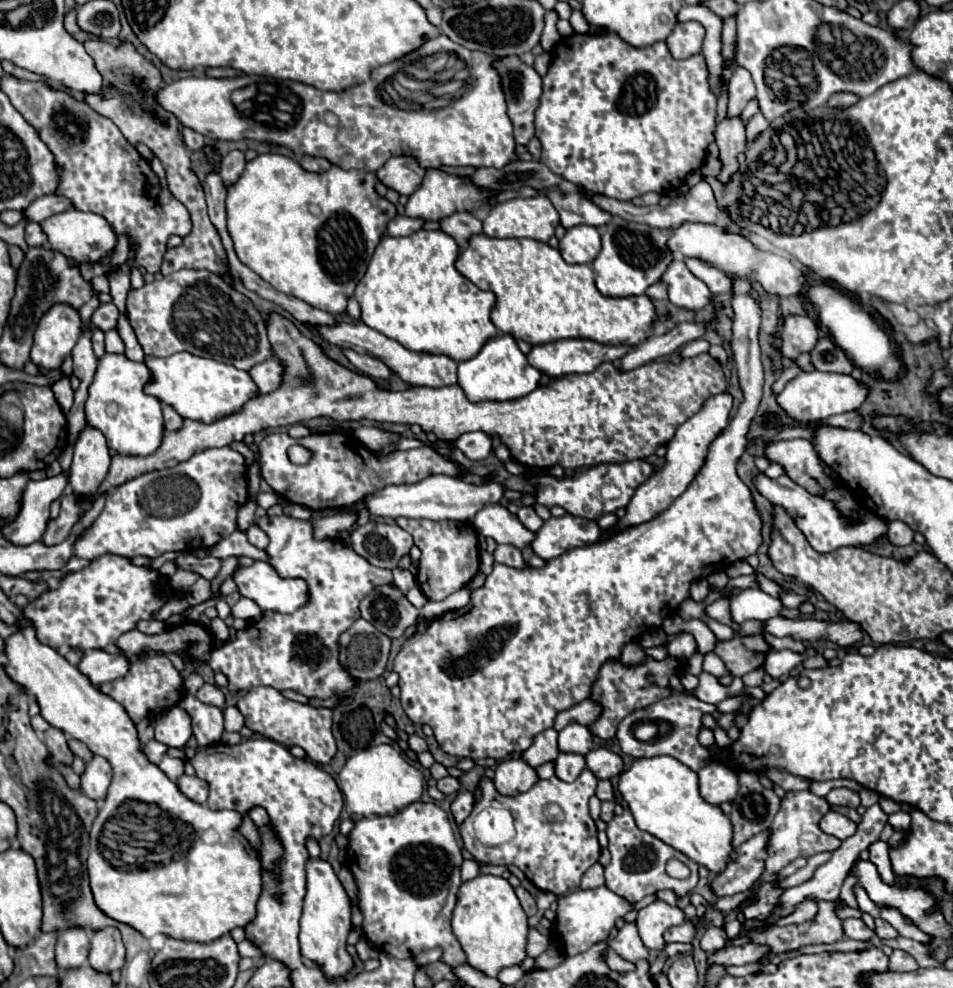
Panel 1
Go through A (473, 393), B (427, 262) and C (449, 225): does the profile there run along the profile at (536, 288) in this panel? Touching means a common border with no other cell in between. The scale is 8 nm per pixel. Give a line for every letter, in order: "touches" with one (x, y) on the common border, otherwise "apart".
A: touches (508, 334)
B: touches (478, 288)
C: touches (468, 240)

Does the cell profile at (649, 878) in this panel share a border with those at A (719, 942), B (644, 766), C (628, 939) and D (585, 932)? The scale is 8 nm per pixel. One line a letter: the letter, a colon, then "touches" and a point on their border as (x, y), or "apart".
A: apart
B: touches (660, 839)
C: apart
D: touches (618, 895)

